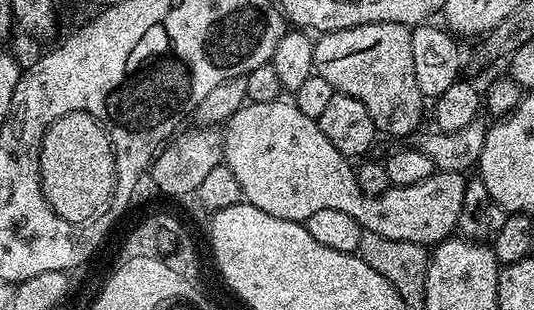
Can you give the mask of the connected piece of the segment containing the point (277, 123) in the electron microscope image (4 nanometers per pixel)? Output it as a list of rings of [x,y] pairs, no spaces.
[[[286,98],[259,104],[248,102],[236,110],[236,114],[232,114],[224,124],[222,159],[232,174],[236,174],[236,182],[240,182],[242,200],[264,210],[264,214],[272,214],[272,218],[305,222],[316,214],[316,210],[341,210],[343,214],[352,214],[352,218],[356,218],[356,222],[372,234],[384,234],[384,238],[396,238],[400,242],[433,246],[455,235],[460,206],[464,206],[467,177],[461,172],[435,170],[431,176],[424,178],[424,182],[416,182],[412,186],[392,186],[387,192],[377,194],[362,192],[355,165],[347,156],[340,154],[332,142],[328,142],[316,120],[308,118],[308,114],[300,114],[298,107]]]

